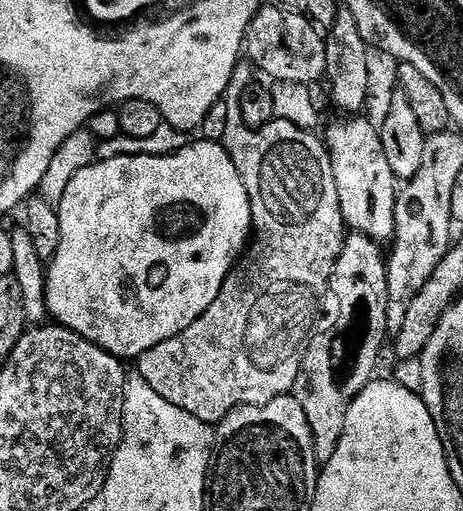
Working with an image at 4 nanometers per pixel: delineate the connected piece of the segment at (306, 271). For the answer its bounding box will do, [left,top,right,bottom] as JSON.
[136,61,348,424]

